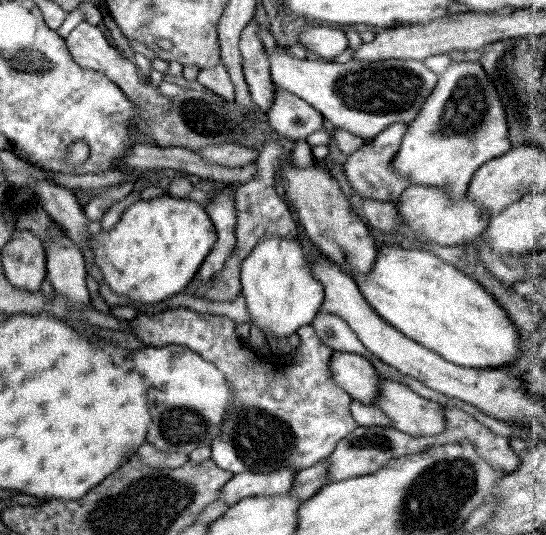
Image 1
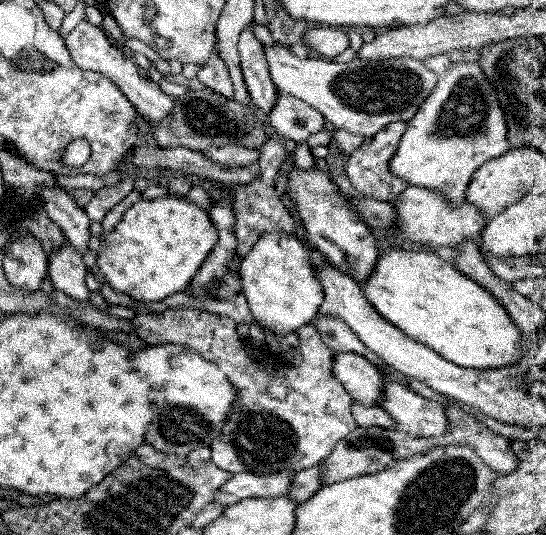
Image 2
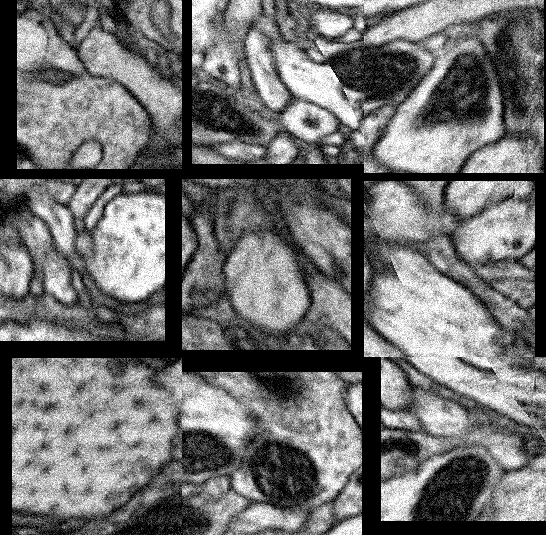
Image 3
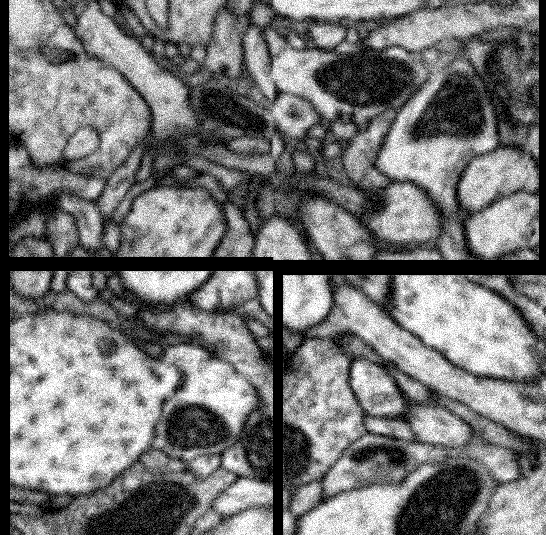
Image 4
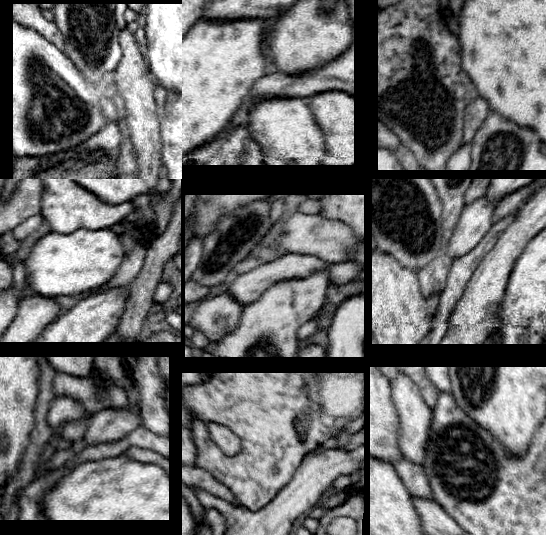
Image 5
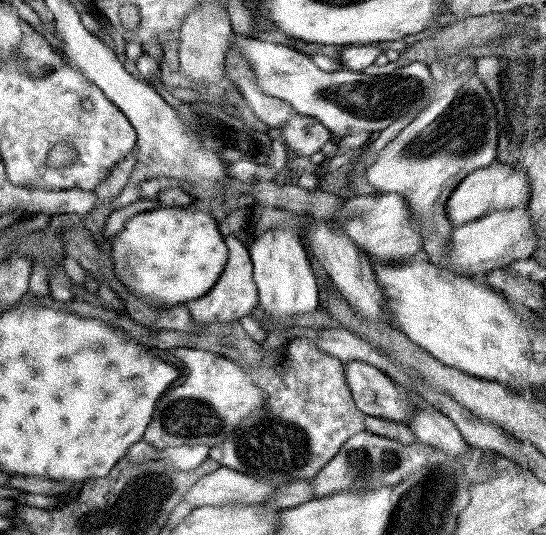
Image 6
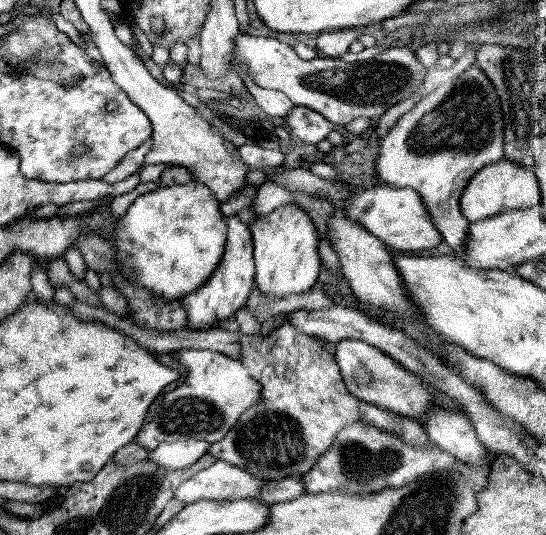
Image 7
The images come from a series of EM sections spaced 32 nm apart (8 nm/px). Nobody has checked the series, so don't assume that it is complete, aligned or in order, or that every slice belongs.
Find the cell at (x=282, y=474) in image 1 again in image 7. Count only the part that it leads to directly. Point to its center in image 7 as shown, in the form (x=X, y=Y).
(x=224, y=482)

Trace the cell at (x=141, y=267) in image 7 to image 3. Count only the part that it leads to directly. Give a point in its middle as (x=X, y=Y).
(x=139, y=244)

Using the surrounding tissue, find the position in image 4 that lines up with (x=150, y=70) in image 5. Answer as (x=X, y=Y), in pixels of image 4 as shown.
(x=405, y=13)

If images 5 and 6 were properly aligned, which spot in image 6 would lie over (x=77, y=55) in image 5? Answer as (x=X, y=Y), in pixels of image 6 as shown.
(x=415, y=107)

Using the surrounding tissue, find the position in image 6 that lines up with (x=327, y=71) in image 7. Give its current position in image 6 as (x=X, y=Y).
(x=348, y=84)

